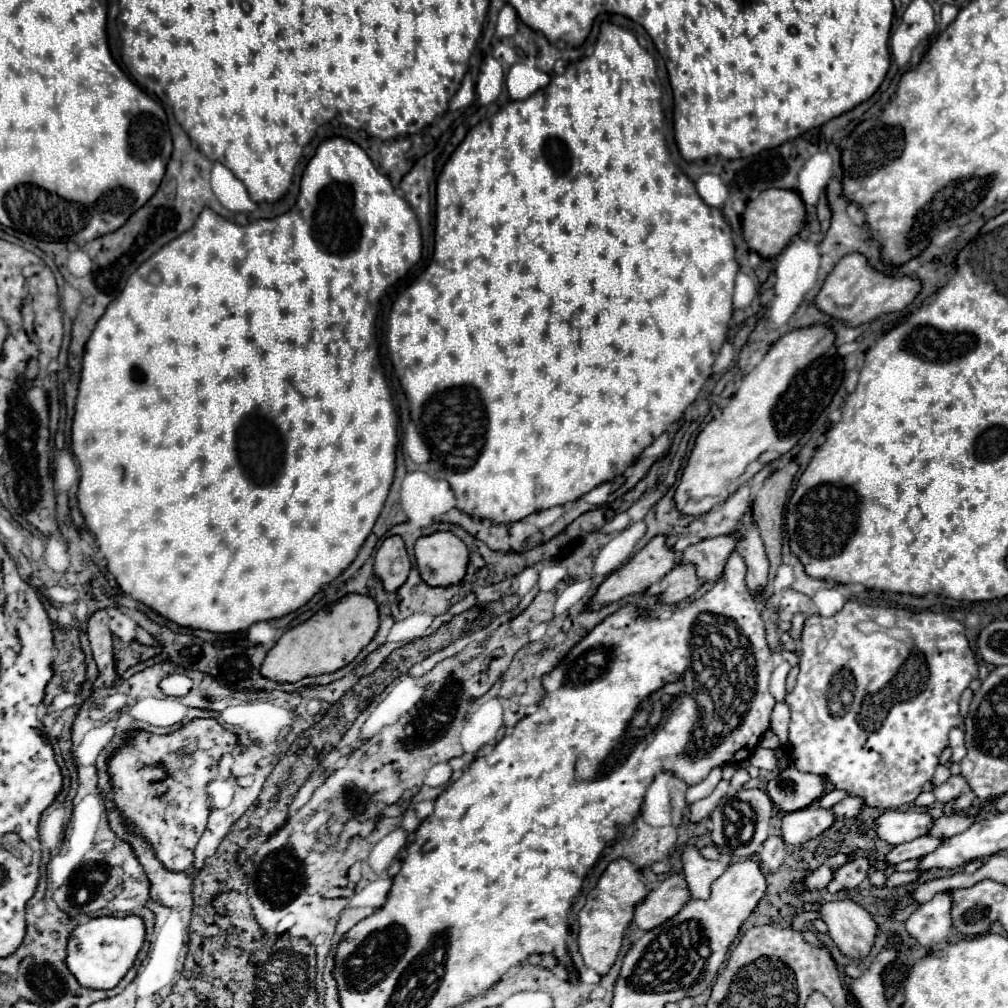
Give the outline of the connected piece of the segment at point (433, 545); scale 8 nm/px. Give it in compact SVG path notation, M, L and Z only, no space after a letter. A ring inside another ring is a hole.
M437 532L415 542L415 562L427 586L457 586L465 580L469 550L453 532Z

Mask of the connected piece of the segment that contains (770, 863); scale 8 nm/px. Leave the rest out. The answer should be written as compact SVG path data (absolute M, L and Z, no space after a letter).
M779 834L769 836L763 844L763 852L761 852L761 864L769 870L777 870L785 858L785 848L787 844L783 842L783 838Z

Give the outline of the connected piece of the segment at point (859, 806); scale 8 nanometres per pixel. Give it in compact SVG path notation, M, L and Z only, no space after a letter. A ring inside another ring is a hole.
M847 796L843 802L833 806L833 812L837 818L857 818L861 810L865 808L865 800L857 796Z

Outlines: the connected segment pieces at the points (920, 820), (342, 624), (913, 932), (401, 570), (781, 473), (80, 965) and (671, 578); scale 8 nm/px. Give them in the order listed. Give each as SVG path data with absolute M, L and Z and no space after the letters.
M891 810L877 818L875 832L879 834L879 838L897 846L927 834L933 828L933 824L935 824L935 818L927 810L917 810L917 812Z
M347 596L333 604L329 610L323 610L309 618L307 622L287 630L279 642L267 652L267 658L263 660L261 674L275 682L299 682L307 676L321 676L321 674L333 674L339 668L345 668L351 664L357 654L375 638L379 626L377 616L377 604L371 600L371 596Z
M939 892L933 900L921 904L905 922L909 936L925 948L933 948L939 942L947 940L953 924L951 906L951 892Z
M399 536L387 538L377 550L375 570L373 570L375 576L383 582L383 588L387 592L397 592L405 584L409 570L411 570L411 564L409 564L409 556L405 552L403 540Z
M791 460L785 468L773 472L763 486L759 488L753 500L753 520L761 532L771 570L769 582L775 578L777 568L781 564L781 550L783 550L783 510L787 504L787 494L791 490L793 478L799 470L799 464Z
M129 914L123 918L101 916L79 924L67 944L67 966L81 986L109 990L123 980L129 968L135 964L139 950L145 942L145 922L141 916Z
M681 562L661 580L661 588L663 588L661 598L667 604L675 604L675 602L689 598L693 592L697 592L699 586L701 586L701 582L697 578L695 564Z

